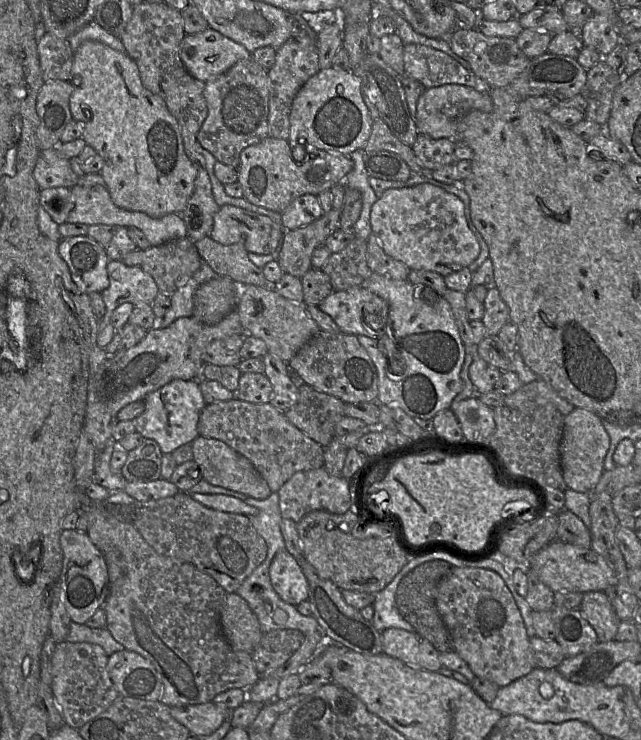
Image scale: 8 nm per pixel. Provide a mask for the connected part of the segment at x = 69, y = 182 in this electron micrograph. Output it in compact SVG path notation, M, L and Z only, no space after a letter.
M57 148L40 151L33 176L40 190L55 187L71 189L78 180L71 168L70 160L62 157Z

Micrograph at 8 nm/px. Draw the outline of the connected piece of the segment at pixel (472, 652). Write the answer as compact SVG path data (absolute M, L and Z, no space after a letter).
M452 568L437 583L435 602L450 634L453 650L467 663L475 676L503 687L536 667L520 610L504 580L496 572L485 568Z

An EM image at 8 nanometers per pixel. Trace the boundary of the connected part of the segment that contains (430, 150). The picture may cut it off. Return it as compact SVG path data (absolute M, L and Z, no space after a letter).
M418 133L411 146L419 162L426 171L433 171L444 165L454 165L455 141L448 138L433 139Z

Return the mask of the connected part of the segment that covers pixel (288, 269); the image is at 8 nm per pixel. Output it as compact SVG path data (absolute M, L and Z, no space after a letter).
M332 208L322 217L304 227L285 231L276 260L284 273L291 274L297 278L302 278L311 268L313 268L311 258L314 250L320 246L324 246L326 239L332 233L340 229L340 211L341 210Z

